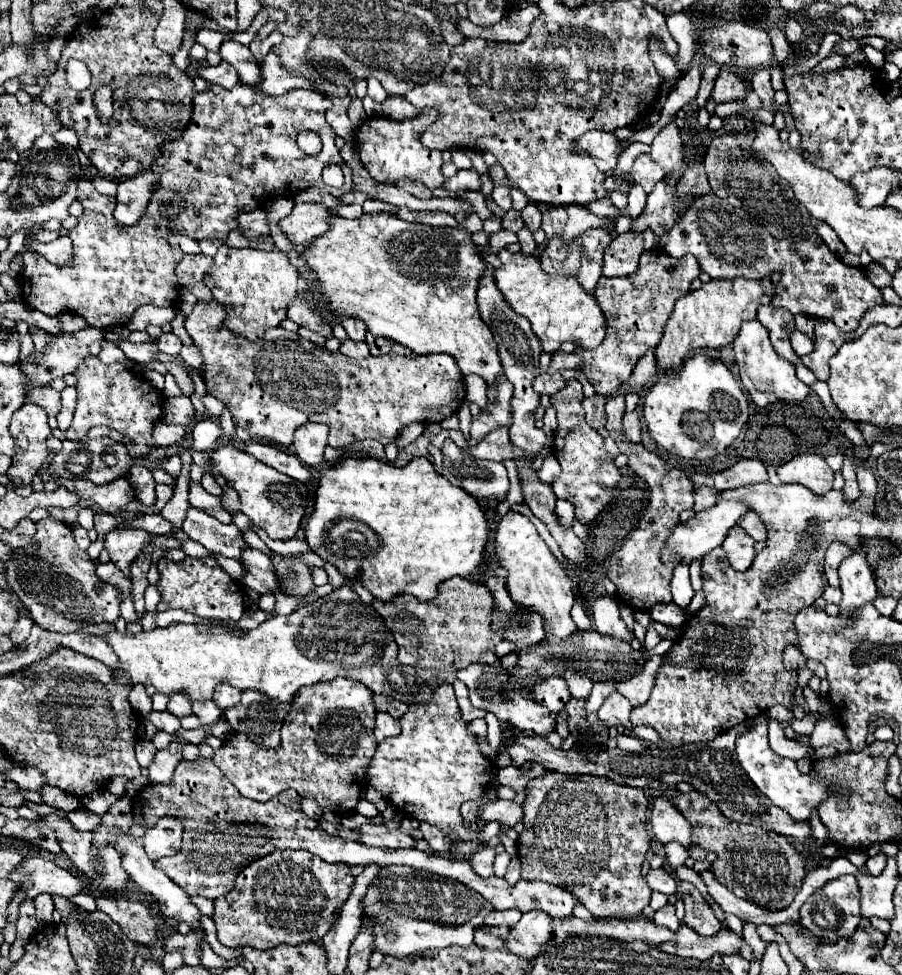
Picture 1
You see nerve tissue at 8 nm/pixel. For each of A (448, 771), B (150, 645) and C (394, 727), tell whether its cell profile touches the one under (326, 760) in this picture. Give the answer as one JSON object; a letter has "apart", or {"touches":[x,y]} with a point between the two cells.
{"A":{"touches":[369,763]},"B":{"touches":[333,679]},"C":{"touches":[373,728]}}

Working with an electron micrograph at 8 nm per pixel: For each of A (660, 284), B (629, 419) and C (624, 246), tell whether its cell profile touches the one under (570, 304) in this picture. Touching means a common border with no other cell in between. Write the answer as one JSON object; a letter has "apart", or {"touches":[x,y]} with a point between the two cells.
{"A":{"touches":[605,322]},"B":"apart","C":"apart"}

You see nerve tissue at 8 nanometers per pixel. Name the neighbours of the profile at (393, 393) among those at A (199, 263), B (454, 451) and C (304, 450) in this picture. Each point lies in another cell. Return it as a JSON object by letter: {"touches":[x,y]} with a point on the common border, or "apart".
{"A":{"touches":[205,301]},"B":"apart","C":{"touches":[311,421]}}

